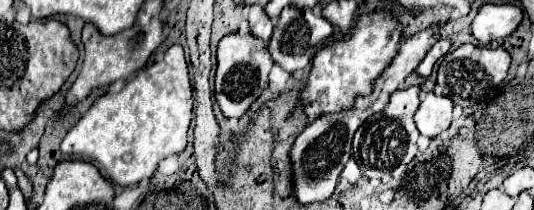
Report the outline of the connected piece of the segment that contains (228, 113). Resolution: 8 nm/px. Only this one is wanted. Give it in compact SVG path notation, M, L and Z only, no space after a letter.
M228 33L220 39L218 49L216 49L216 101L224 117L230 119L240 119L248 107L260 97L260 93L268 85L268 73L272 69L272 59L268 55L266 43L250 33Z

